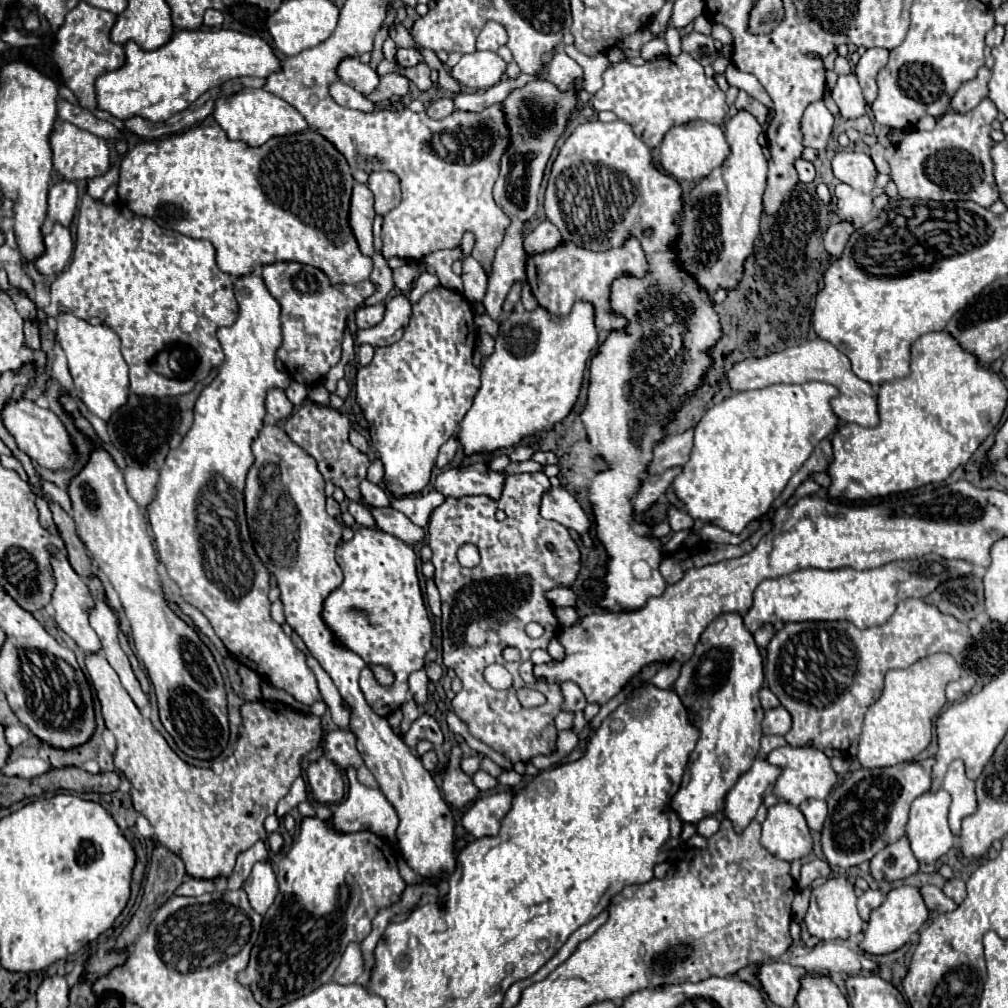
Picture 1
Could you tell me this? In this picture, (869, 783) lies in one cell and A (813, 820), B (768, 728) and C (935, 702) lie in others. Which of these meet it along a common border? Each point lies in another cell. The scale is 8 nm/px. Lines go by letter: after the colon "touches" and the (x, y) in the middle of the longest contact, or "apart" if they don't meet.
A: touches (826, 815)
B: apart
C: touches (887, 766)

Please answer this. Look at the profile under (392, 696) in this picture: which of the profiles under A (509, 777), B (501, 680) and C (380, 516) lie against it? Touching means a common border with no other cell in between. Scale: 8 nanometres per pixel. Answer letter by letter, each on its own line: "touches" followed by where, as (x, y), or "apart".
A: apart
B: apart
C: touches (393, 535)

